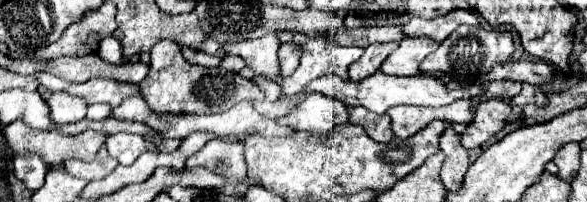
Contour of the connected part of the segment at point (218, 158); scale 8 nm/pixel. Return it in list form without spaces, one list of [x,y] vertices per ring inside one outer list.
[[[211,140],[199,152],[187,158],[187,168],[193,166],[205,166],[219,172],[225,166],[233,166],[233,178],[243,180],[247,174],[247,166],[243,162],[243,144]]]

